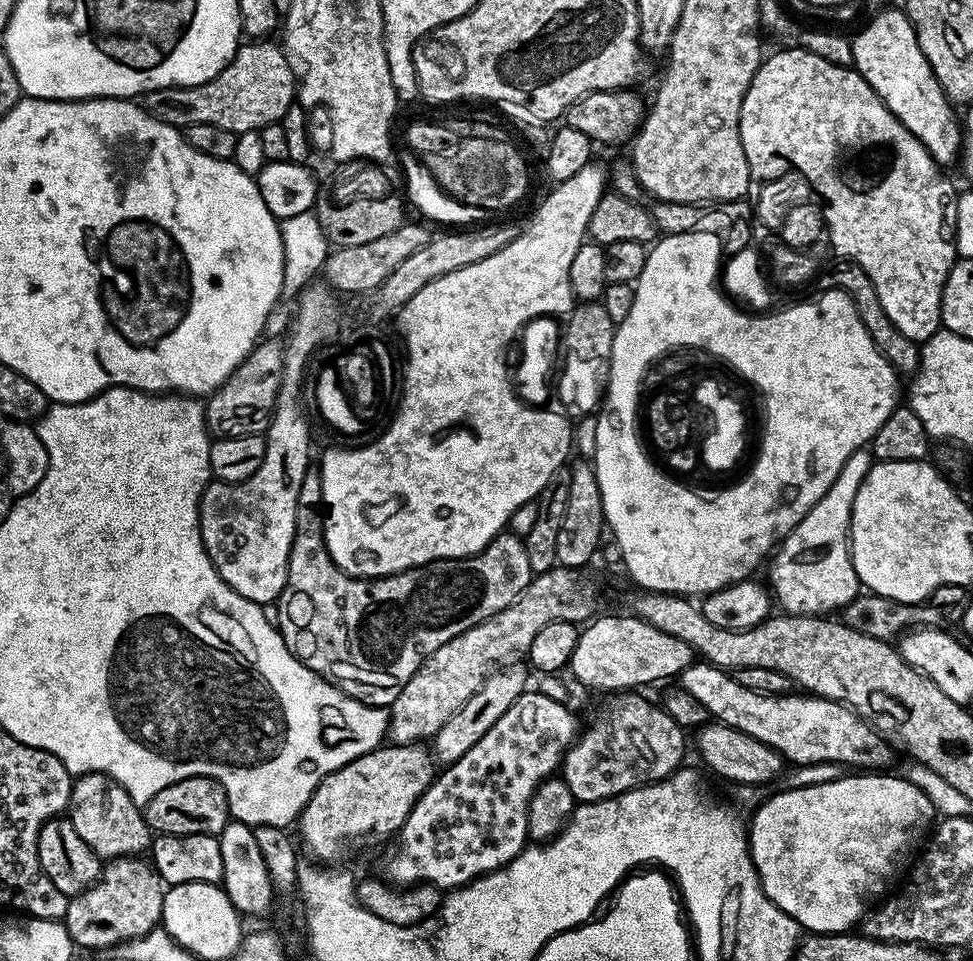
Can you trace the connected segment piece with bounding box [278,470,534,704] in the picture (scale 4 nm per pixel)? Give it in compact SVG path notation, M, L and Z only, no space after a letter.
M310 470L306 478L302 478L302 490L298 490L296 529L288 559L288 585L278 601L278 627L288 649L306 667L365 704L377 703L376 688L380 688L384 702L395 700L401 686L414 678L422 662L434 654L438 646L446 646L450 638L458 638L458 634L470 630L470 626L478 626L478 622L486 622L486 618L498 614L498 610L506 610L506 606L526 590L534 575L523 539L505 530L473 556L435 560L393 576L378 576L375 580L351 576L343 572L328 553L324 541L323 502L319 471Z

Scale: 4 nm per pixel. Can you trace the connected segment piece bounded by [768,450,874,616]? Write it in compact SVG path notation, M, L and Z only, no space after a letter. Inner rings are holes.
M861 450L850 454L850 458L846 458L846 466L842 466L842 470L838 474L838 478L830 486L830 490L826 490L826 494L821 500L819 500L815 506L811 508L810 511L798 522L798 526L794 526L794 530L789 532L783 540L780 541L778 547L775 549L774 555L771 557L770 565L772 564L772 569L769 570L768 576L772 579L772 584L770 583L771 591L780 599L780 604L785 613L795 614L798 616L814 616L817 614L828 614L831 608L836 608L836 610L842 610L849 604L854 597L858 595L861 591L862 585L858 577L856 577L856 571L852 565L852 550L848 543L848 527L852 524L852 507L854 506L854 494L858 494L858 486L862 486L862 478L866 478L866 474L872 469L874 463L874 457L871 451Z

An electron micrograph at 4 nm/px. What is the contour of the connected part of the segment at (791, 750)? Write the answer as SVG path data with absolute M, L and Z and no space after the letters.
M694 662L686 671L680 673L678 680L692 697L702 706L706 706L713 721L730 726L734 730L742 730L742 734L750 734L750 738L758 738L758 742L766 742L766 746L780 753L785 761L792 763L793 760L793 765L830 762L841 766L857 764L860 767L857 769L860 770L876 770L879 769L876 768L879 764L888 764L892 760L893 749L889 741L883 739L880 733L858 713L847 708L845 704L839 704L837 700L828 700L824 696L811 694L767 696L761 692L746 690L746 686L742 686L735 675L725 672L722 668L715 668L707 662Z

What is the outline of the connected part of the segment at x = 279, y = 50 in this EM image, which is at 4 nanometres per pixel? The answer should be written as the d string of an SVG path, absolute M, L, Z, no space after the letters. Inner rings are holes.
M267 39L241 43L232 60L210 82L181 88L159 88L145 92L144 109L154 118L178 129L210 122L222 130L259 132L267 124L283 121L286 110L298 96L298 76L289 53L279 43L268 44ZM289 60L289 61L288 61Z

